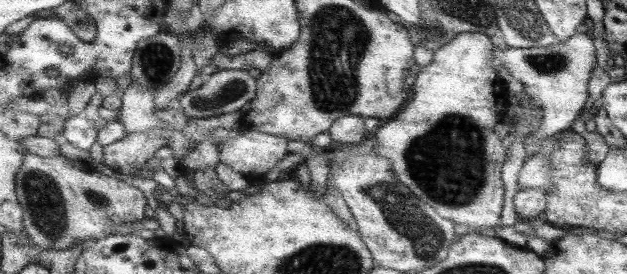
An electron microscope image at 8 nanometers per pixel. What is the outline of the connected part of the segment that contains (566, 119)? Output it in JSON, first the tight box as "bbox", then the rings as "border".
{"bbox":[495,33,596,156],"border":[[[580,33],[574,35],[572,39],[564,41],[564,43],[556,43],[548,47],[532,47],[515,49],[508,48],[500,51],[495,49],[495,61],[502,64],[516,78],[519,79],[525,87],[525,91],[529,94],[530,99],[540,104],[543,110],[543,116],[539,128],[534,134],[530,134],[525,138],[524,148],[526,155],[531,156],[537,154],[539,147],[551,143],[552,138],[570,131],[570,127],[577,121],[578,115],[582,113],[589,95],[589,82],[595,71],[596,65],[596,47],[592,33]]]}

